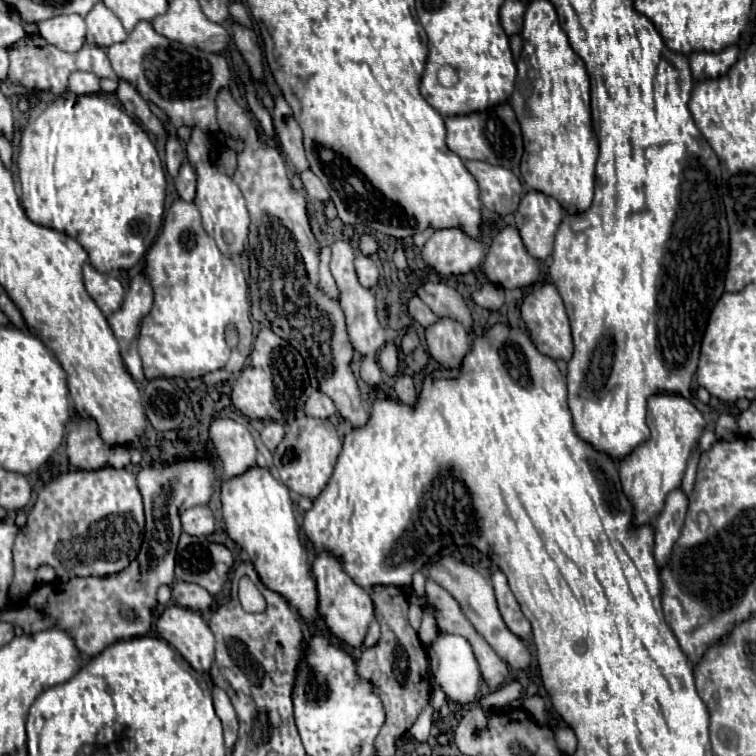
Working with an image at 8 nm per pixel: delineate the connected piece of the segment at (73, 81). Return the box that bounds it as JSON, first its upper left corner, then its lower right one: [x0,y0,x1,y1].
[68,72,100,94]

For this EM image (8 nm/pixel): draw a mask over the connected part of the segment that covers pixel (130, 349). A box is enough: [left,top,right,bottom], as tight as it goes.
[108,274,152,382]

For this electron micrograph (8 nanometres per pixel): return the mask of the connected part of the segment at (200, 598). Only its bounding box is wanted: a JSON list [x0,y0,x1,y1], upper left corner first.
[172,582,212,612]

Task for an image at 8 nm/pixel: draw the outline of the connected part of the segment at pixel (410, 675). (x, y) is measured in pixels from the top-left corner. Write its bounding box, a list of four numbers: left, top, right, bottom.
[358,586,430,748]

